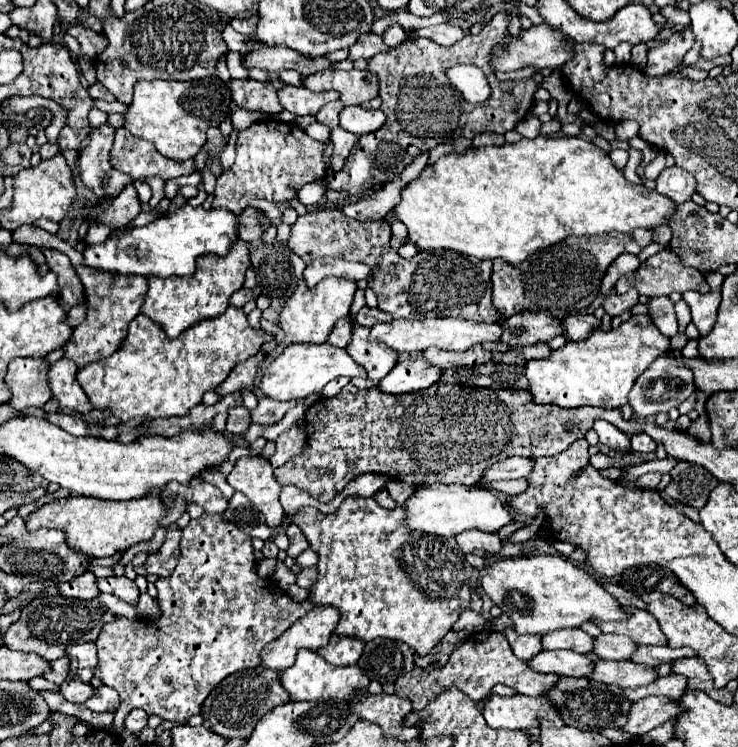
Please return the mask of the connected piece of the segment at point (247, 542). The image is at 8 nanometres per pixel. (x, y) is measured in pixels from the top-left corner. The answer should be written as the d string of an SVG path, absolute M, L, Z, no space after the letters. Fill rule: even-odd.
M202 514L182 530L178 564L172 576L158 578L156 586L156 602L160 606L158 618L128 620L118 616L108 622L96 638L98 666L94 676L120 694L120 710L114 714L116 728L124 726L126 714L134 708L142 708L148 716L156 714L168 722L188 724L192 716L200 714L202 702L226 676L256 668L260 664L260 650L312 610L308 600L292 602L288 594L278 592L280 586L276 582L258 578L252 538L242 534L238 526L222 522L222 516Z

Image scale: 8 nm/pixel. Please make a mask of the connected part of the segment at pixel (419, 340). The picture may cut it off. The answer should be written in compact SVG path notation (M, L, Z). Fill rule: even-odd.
M438 318L438 320L392 320L392 322L378 322L370 330L370 340L384 342L388 348L396 352L422 352L430 346L436 346L440 350L456 350L464 352L476 344L484 342L496 342L502 334L502 328L498 324L480 324L460 318Z

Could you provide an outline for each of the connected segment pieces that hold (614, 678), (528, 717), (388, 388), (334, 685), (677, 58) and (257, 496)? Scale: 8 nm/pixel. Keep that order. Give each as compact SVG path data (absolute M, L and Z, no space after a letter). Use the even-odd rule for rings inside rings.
M596 660L592 664L592 672L588 674L588 678L600 684L614 684L618 688L636 688L650 684L656 678L656 672L650 666L634 664L628 660Z
M492 694L482 704L484 720L494 730L520 730L538 726L540 718L552 720L554 726L564 726L564 722L558 718L558 714L552 710L550 702L546 698L532 698L532 696L496 696Z
M424 358L400 360L378 384L386 394L408 394L424 390L438 382L442 370L430 366Z
M300 650L294 666L290 666L280 674L280 684L293 701L348 700L360 690L360 686L367 684L366 680L369 681L370 678L362 672L360 666L356 664L344 668L330 666L324 662L324 658L318 652L310 652L310 650Z
M678 30L662 44L648 50L648 64L644 74L648 76L664 76L676 70L682 64L682 56L692 48L694 36L692 30Z
M258 456L240 458L232 472L228 474L228 484L242 492L266 518L270 528L278 528L284 520L284 510L280 506L280 484L274 478L274 468L268 460Z

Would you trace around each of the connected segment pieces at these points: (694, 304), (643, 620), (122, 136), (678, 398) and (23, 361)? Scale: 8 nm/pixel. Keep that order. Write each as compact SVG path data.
M684 292L682 296L692 310L692 322L700 330L700 336L706 336L716 322L716 312L720 306L720 294L718 292L708 292L708 294Z
M632 608L630 618L626 618L626 620L620 620L620 622L594 620L594 624L602 632L624 634L624 636L630 636L638 644L666 644L666 636L662 634L658 620L652 614L648 614L646 610Z
M118 128L114 134L114 144L110 150L110 164L128 174L134 180L144 182L146 178L160 176L162 180L186 176L194 172L194 162L174 162L170 158L164 158L150 146L150 142L142 142L134 138L124 128Z
M666 358L654 360L646 374L642 374L630 394L628 406L636 416L654 416L656 412L668 412L684 402L694 392L694 380L690 370L666 362Z
M16 358L6 372L6 386L12 392L8 404L22 412L26 408L42 408L50 398L46 374L50 364L44 358Z

